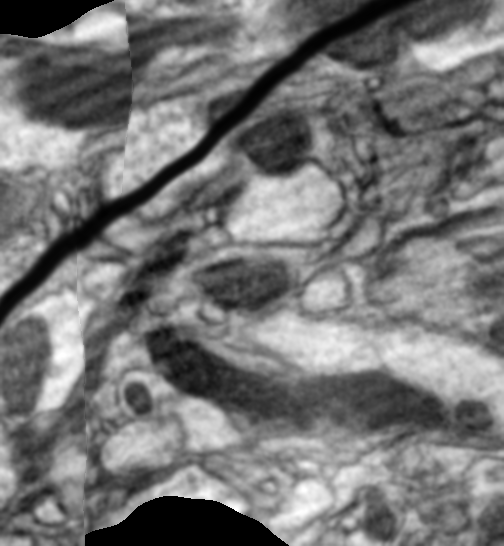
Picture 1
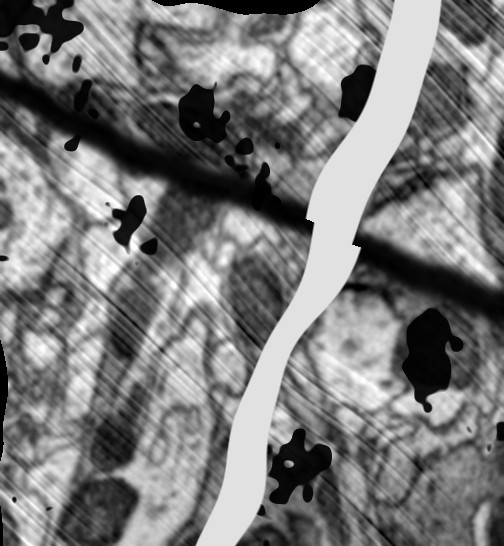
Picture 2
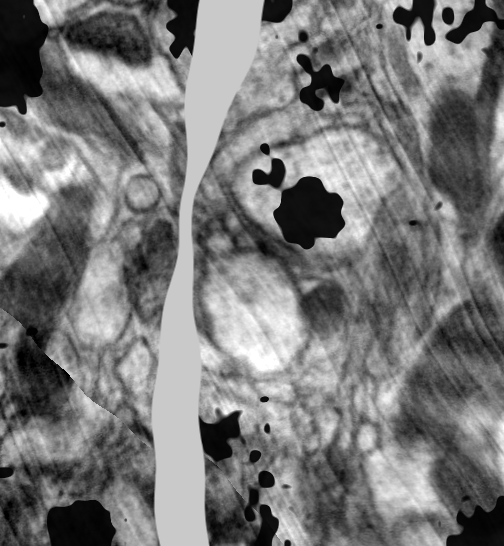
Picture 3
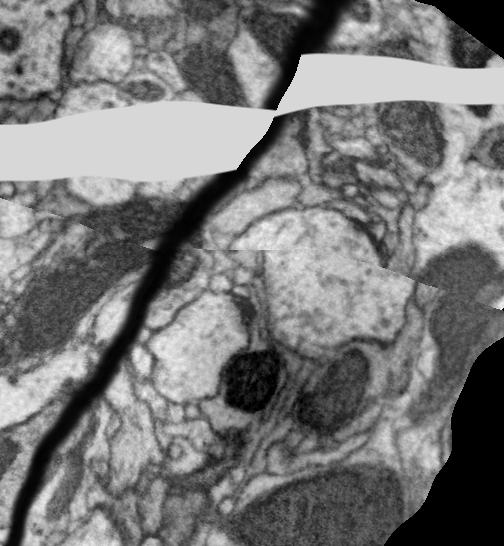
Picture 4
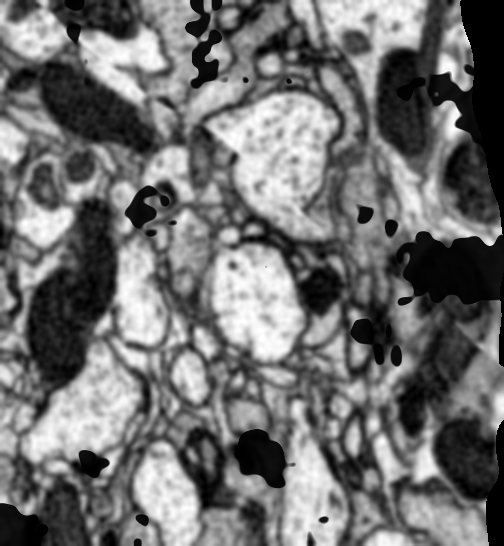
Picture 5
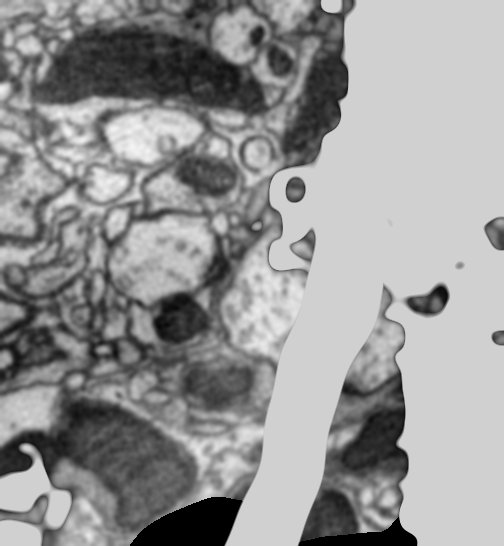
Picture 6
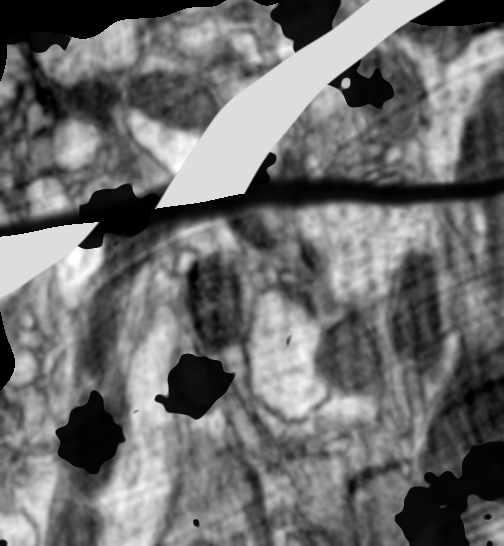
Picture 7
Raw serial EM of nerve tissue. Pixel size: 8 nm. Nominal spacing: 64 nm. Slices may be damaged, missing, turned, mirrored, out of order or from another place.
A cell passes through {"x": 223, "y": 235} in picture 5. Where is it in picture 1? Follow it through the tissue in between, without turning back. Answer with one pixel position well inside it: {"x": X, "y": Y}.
{"x": 216, "y": 239}

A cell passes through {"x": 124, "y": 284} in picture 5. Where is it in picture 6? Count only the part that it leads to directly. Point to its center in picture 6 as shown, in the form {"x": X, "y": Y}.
{"x": 144, "y": 138}

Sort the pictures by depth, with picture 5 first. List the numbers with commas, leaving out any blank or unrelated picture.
5, 3, 6, 4, 1, 7, 2

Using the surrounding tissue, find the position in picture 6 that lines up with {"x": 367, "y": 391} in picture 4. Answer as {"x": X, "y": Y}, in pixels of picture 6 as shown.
{"x": 233, "y": 405}

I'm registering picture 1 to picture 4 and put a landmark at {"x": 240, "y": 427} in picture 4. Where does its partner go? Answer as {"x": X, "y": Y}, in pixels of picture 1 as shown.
{"x": 311, "y": 122}

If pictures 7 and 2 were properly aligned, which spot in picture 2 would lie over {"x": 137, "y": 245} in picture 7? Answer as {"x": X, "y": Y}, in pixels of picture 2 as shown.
{"x": 178, "y": 233}

